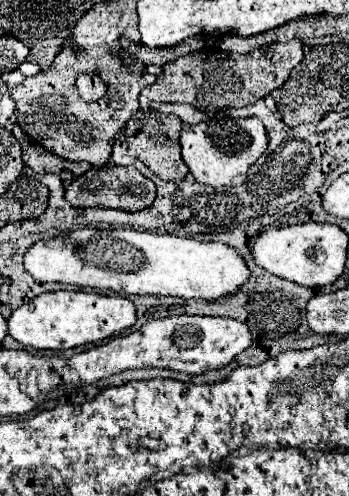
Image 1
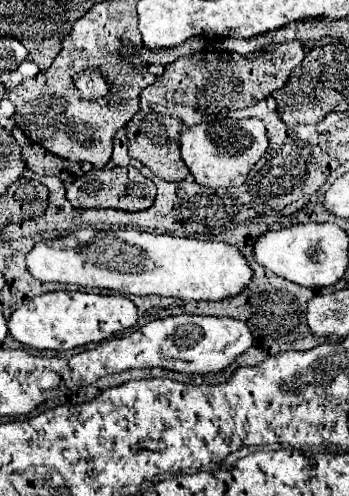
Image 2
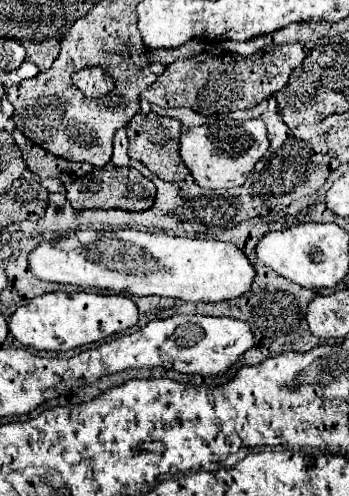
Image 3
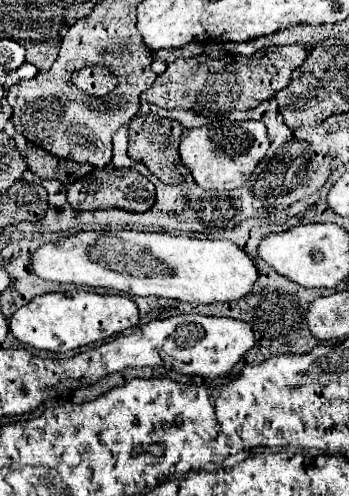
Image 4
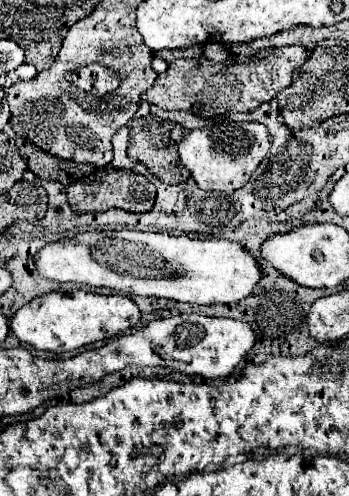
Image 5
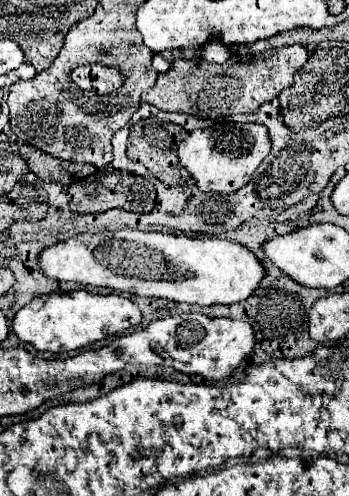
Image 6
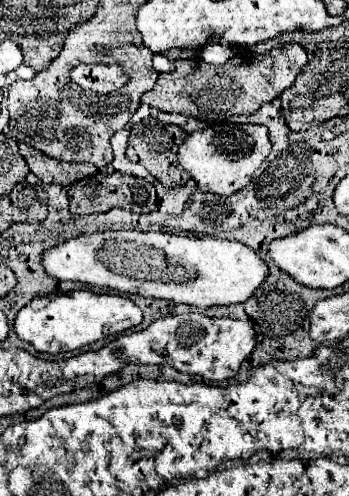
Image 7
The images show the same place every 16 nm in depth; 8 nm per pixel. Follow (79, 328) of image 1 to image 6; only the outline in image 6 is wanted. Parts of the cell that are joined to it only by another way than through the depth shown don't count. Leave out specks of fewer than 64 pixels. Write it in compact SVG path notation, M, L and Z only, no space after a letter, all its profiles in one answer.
M74 290L68 294L48 294L32 300L12 320L14 334L42 352L70 352L92 342L116 336L136 324L140 324L140 308L126 296L110 294L100 296L86 290Z

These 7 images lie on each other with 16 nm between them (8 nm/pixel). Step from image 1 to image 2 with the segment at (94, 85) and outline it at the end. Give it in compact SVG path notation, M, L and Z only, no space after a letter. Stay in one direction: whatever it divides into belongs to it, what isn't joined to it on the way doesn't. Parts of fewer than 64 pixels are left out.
M94 70L94 72L82 72L82 74L78 74L78 76L74 78L74 82L76 82L78 90L82 92L82 96L84 96L86 100L102 98L102 96L106 94L106 88L108 88L98 70Z

